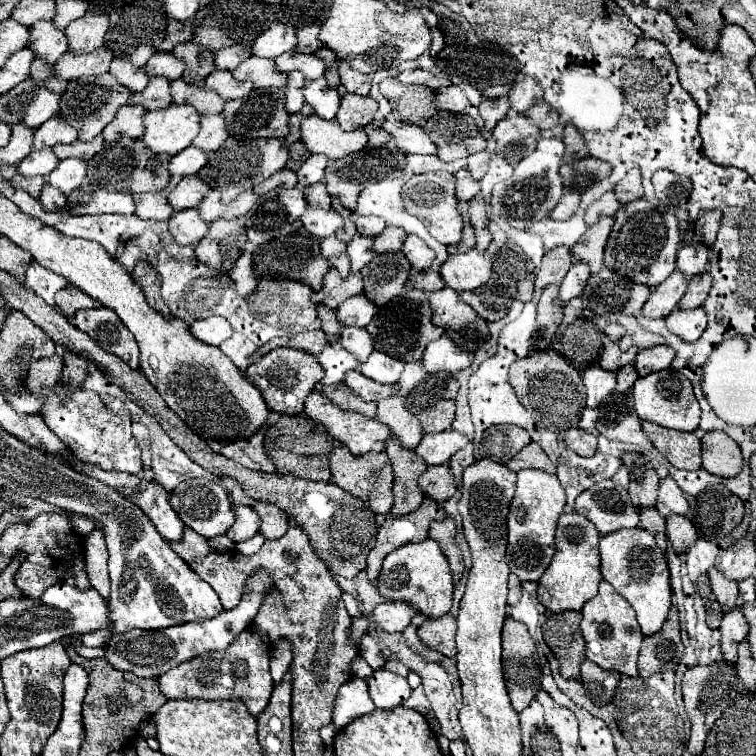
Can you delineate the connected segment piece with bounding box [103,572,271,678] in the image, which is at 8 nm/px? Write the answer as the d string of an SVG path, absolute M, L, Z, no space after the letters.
M257 572L249 578L245 594L233 610L221 612L217 618L211 618L201 624L187 622L187 624L171 626L167 630L131 630L129 634L113 634L111 642L103 646L105 660L109 662L109 666L121 672L133 672L139 678L159 678L161 674L169 672L171 668L187 660L193 660L195 656L201 656L205 652L225 650L225 646L231 646L233 638L237 638L237 634L241 634L241 630L247 628L247 624L251 626L269 590L271 590L271 578L267 574Z

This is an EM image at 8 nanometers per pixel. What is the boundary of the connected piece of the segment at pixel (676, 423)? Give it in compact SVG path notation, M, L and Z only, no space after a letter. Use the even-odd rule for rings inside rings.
M665 368L661 372L653 372L645 378L639 378L633 386L633 400L635 400L635 412L641 420L649 420L653 424L661 424L665 428L675 428L681 432L695 432L699 426L701 408L695 400L691 382L673 368Z

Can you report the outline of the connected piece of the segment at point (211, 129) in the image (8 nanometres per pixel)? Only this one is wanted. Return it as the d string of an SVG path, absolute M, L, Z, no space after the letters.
M213 114L213 116L203 116L201 118L201 130L197 138L193 140L193 146L205 152L215 152L221 148L221 144L227 140L227 130L225 130L225 120L223 114Z

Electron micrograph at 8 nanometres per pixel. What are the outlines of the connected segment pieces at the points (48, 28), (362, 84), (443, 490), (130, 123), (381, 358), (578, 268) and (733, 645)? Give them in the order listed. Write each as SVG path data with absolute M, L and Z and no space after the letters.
M51 20L47 22L35 22L29 28L29 50L33 50L33 54L37 58L43 58L45 64L53 66L57 62L57 58L61 54L67 52L67 40L63 30L55 28L55 24Z
M347 62L339 64L339 78L341 78L341 86L345 88L346 93L359 94L359 96L367 96L369 88L371 88L371 78L367 74L361 72L353 72L353 68Z
M447 464L429 466L419 478L419 486L421 486L423 494L435 502L445 502L447 498L451 498L455 494L453 474Z
M123 106L121 110L117 110L113 122L103 130L103 140L109 144L121 140L123 136L141 138L145 130L143 116L145 116L143 106Z
M373 352L367 362L359 366L361 374L379 382L379 384L397 384L403 372L403 362L389 358L383 352Z
M575 260L571 264L571 270L567 272L567 276L563 278L563 282L559 286L559 300L569 302L571 298L577 298L583 292L587 278L589 278L589 266L585 262Z
M735 608L735 610L731 610L729 614L723 616L723 622L719 626L723 662L735 664L735 660L737 660L737 646L745 640L747 630L749 630L749 626L747 626L747 620L745 620L741 608Z

